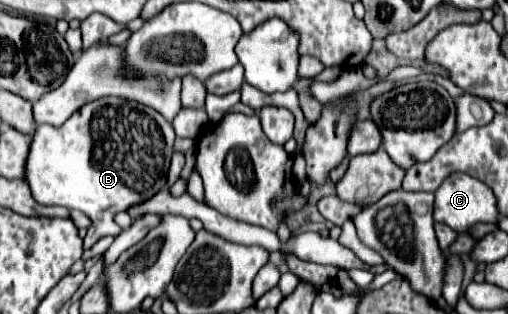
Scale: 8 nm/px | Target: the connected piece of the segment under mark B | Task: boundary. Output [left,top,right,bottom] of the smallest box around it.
[24,96,176,250]

